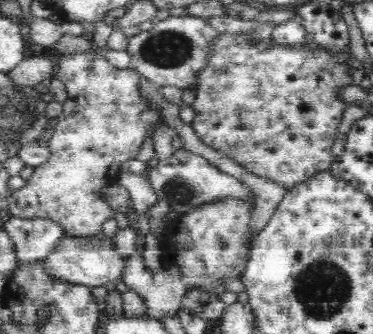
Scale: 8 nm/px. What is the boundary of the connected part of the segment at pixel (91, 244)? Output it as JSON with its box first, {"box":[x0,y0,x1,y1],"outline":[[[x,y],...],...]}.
{"box":[43,236,126,288],"outline":[[[65,236],[58,243],[55,251],[49,253],[43,260],[43,267],[50,274],[50,277],[83,285],[89,288],[105,286],[112,281],[120,280],[126,271],[126,261],[117,254],[115,248],[105,242],[101,236],[71,237]]]}

